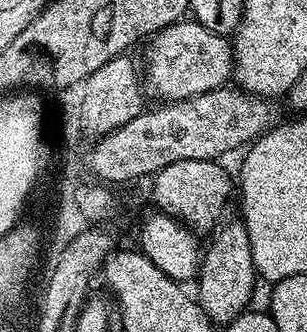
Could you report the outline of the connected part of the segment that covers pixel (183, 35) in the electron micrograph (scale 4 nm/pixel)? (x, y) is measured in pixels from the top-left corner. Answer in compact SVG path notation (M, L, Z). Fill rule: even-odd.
M181 19L161 29L151 38L148 66L143 66L142 81L147 92L161 102L181 101L229 84L234 73L232 41L202 27L195 19Z

